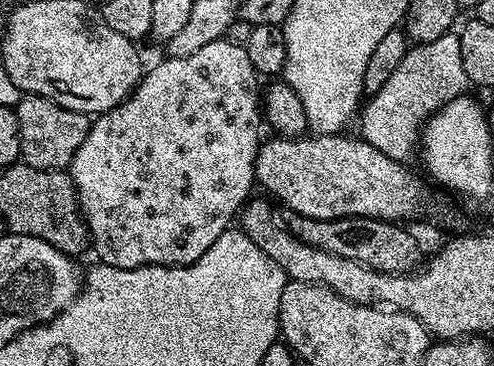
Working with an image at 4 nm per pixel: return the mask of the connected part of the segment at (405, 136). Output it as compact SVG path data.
M456 33L438 37L438 41L409 46L406 57L402 57L398 69L394 69L394 73L387 79L386 85L382 85L382 89L378 89L378 93L367 96L368 104L360 111L359 138L374 145L374 149L378 149L378 153L386 153L386 157L390 157L396 163L407 164L408 158L415 151L417 154L424 126L422 121L418 121L417 124L416 117L408 117L408 115L410 113L416 115L416 113L424 111L424 109L420 109L420 101L426 101L426 97L428 97L428 95L424 95L424 93L428 93L428 77L426 77L428 67L440 67L438 61L434 65L434 61L430 61L430 59L438 59L438 57L434 57L438 53L456 53L456 49L462 49L460 36Z

